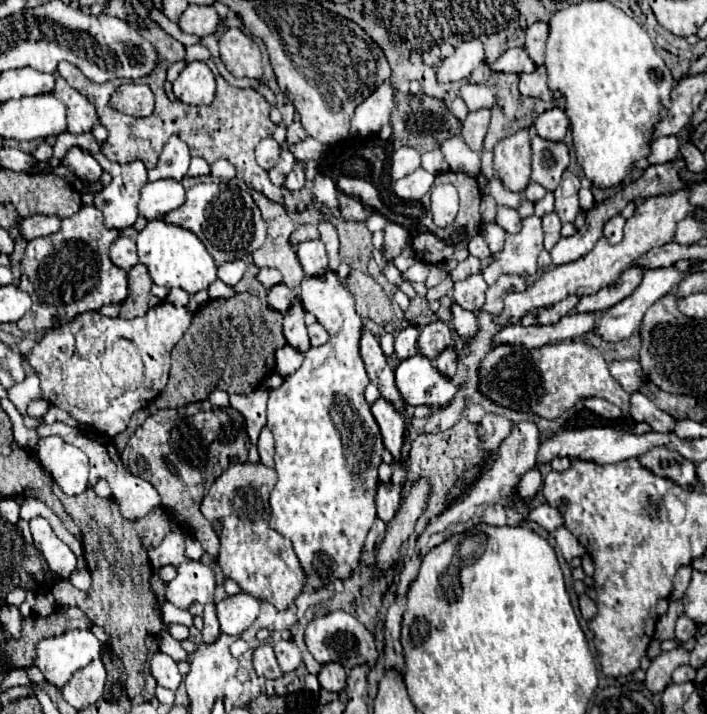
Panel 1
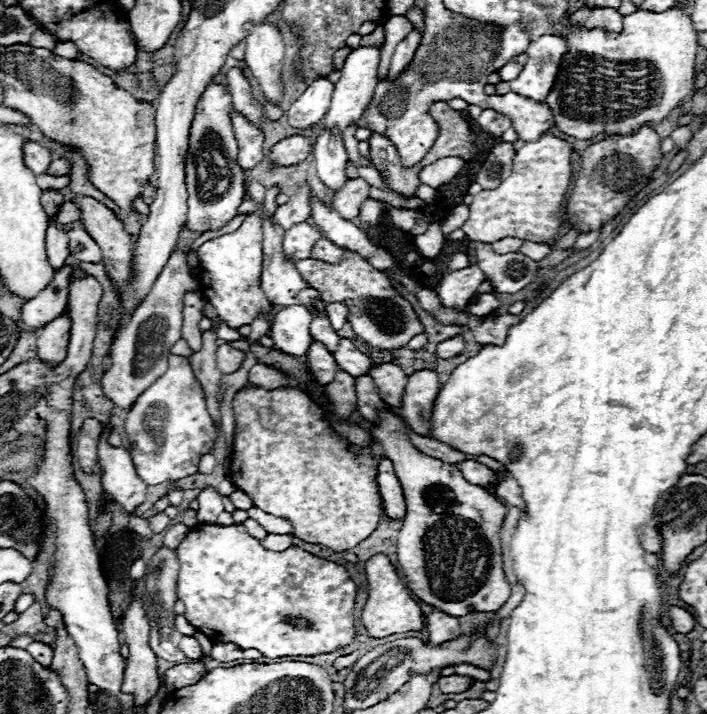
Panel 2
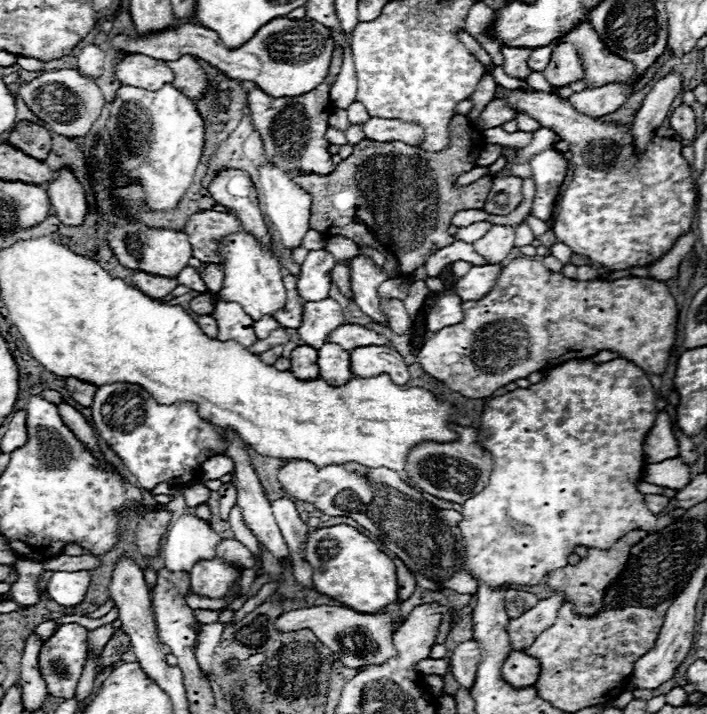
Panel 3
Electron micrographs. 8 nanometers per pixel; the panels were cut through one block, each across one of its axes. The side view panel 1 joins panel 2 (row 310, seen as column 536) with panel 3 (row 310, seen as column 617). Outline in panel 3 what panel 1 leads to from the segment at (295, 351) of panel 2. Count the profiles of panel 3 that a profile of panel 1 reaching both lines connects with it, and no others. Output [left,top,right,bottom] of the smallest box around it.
[218,230,286,320]

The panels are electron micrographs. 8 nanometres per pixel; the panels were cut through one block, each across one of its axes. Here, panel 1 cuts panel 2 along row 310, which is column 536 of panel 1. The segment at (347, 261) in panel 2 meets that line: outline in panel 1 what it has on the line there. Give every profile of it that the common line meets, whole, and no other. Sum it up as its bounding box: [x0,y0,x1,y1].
[478,342,630,420]

